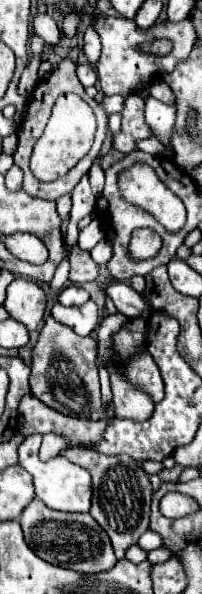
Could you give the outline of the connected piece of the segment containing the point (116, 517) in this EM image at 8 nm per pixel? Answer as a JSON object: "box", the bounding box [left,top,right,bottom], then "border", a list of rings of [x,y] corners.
{"box":[65,449,151,559],"border":[[[67,449],[65,457],[69,457],[79,467],[85,467],[93,479],[93,505],[91,517],[107,531],[111,537],[117,559],[123,559],[129,545],[135,545],[137,539],[149,529],[149,505],[151,505],[151,483],[149,475],[141,469],[141,463],[129,459],[129,455],[101,455],[93,449]]]}

